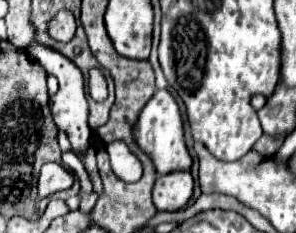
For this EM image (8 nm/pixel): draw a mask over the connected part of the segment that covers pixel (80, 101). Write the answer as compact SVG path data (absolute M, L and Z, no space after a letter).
M31 44L31 48L27 48L27 52L33 56L33 60L37 64L41 64L45 68L47 74L55 76L59 82L59 92L51 98L51 114L53 120L57 124L59 130L65 130L73 150L79 156L85 156L87 148L89 148L89 138L91 138L91 128L87 124L87 100L85 100L85 92L83 92L83 74L81 70L69 60L65 58L61 52L45 46L45 44Z

